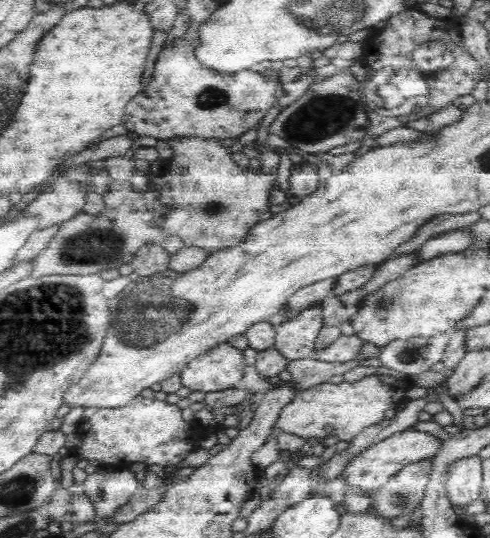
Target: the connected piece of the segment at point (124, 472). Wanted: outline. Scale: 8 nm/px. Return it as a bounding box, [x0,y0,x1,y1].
[84,468,141,514]

